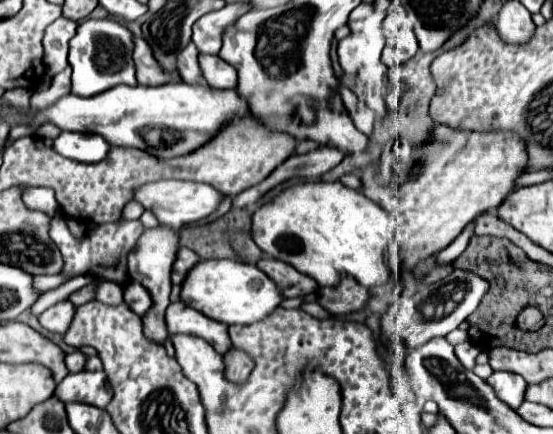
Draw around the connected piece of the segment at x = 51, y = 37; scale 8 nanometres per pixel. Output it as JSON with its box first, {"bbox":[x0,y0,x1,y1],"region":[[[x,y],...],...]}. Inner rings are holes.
{"bbox":[43,16,77,76],"region":[[[63,16],[47,26],[45,38],[43,38],[43,48],[45,48],[43,64],[45,64],[45,70],[49,76],[55,76],[69,66],[69,62],[67,62],[69,40],[75,36],[75,28],[77,28],[77,24]]]}

